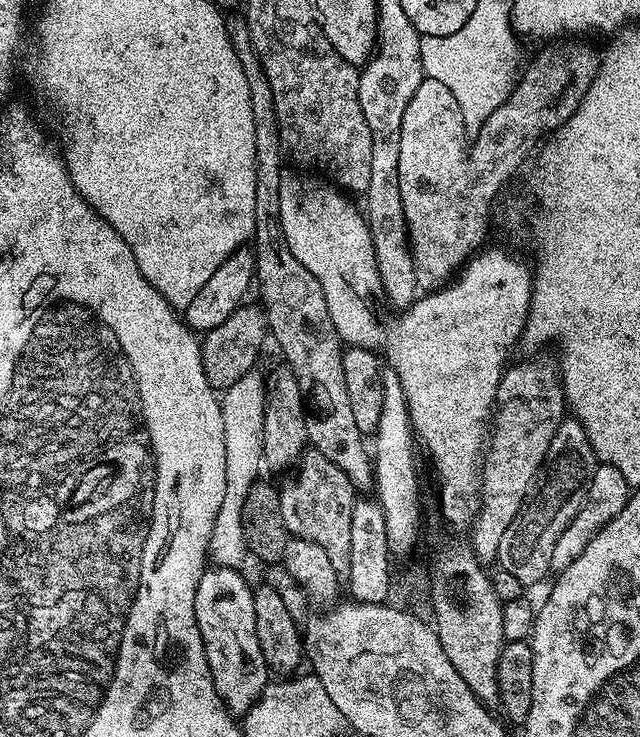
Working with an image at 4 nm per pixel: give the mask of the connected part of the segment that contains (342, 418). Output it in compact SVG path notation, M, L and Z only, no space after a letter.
M243 15L227 17L228 37L234 46L234 54L238 54L238 62L242 62L242 74L246 74L246 82L250 85L250 111L254 113L254 230L252 240L256 257L255 283L260 288L260 296L264 315L268 317L268 331L280 343L283 363L292 369L298 378L298 386L304 395L304 403L308 410L306 430L308 442L316 448L350 482L356 489L371 489L374 484L374 461L366 443L365 433L358 430L358 422L354 422L354 410L350 407L350 394L346 394L346 374L344 373L344 353L340 336L334 330L334 322L330 322L330 310L326 310L326 294L322 294L322 282L294 258L290 245L286 243L286 234L282 234L281 193L282 173L286 171L286 157L280 146L280 131L278 130L278 114L274 110L274 92L270 90L270 82L266 78L264 68L260 64L258 54L252 45L248 21Z

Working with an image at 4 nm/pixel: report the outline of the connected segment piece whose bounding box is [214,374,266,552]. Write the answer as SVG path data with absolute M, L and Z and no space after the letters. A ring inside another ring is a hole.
M256 374L244 376L222 392L220 409L226 430L226 495L222 497L218 518L214 518L214 522L220 522L220 552L236 552L236 522L242 522L242 502L246 502L246 494L257 483L260 468L262 472L265 395L265 381L261 377L259 380Z

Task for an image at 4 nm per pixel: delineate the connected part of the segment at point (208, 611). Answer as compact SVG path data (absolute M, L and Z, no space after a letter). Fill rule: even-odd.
M208 566L205 567L202 578L198 578L198 590L194 590L194 618L202 634L202 646L206 650L210 674L214 678L214 690L218 690L218 698L222 698L229 712L237 718L243 718L250 706L258 702L265 686L270 682L270 669L262 654L262 646L258 646L258 630L254 630L254 588L244 581L244 574L234 568Z

